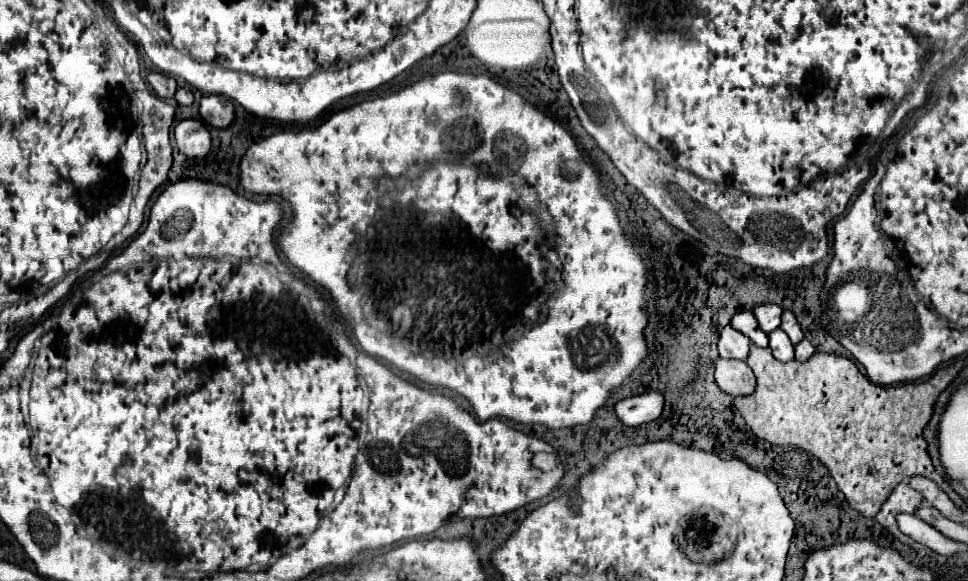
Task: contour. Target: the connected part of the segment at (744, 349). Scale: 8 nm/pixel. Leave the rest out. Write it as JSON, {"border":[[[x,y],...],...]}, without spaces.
{"border":[[[731,325],[723,327],[719,335],[719,355],[723,359],[741,359],[745,361],[749,355],[749,339],[743,333],[737,333]]]}

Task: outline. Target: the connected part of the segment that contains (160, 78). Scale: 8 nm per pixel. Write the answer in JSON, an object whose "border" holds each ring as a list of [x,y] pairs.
{"border":[[[149,73],[147,81],[149,81],[149,85],[153,87],[153,91],[155,91],[161,99],[169,99],[169,101],[173,99],[175,89],[177,89],[177,83],[175,83],[173,77],[163,75],[163,73]]]}

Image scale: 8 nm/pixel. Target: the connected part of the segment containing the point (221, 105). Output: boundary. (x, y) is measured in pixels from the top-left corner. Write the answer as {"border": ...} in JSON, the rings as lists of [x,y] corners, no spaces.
{"border":[[[205,95],[201,99],[199,113],[201,113],[205,123],[219,127],[219,129],[231,125],[231,121],[235,119],[233,103],[227,97],[221,97],[221,95]]]}

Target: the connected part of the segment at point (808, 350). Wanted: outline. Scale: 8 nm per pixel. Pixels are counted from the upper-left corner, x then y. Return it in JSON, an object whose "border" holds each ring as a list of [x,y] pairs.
{"border":[[[803,339],[803,341],[795,347],[795,359],[797,359],[797,361],[807,361],[813,353],[815,353],[815,349],[813,349],[813,345],[811,345],[807,339]]]}

